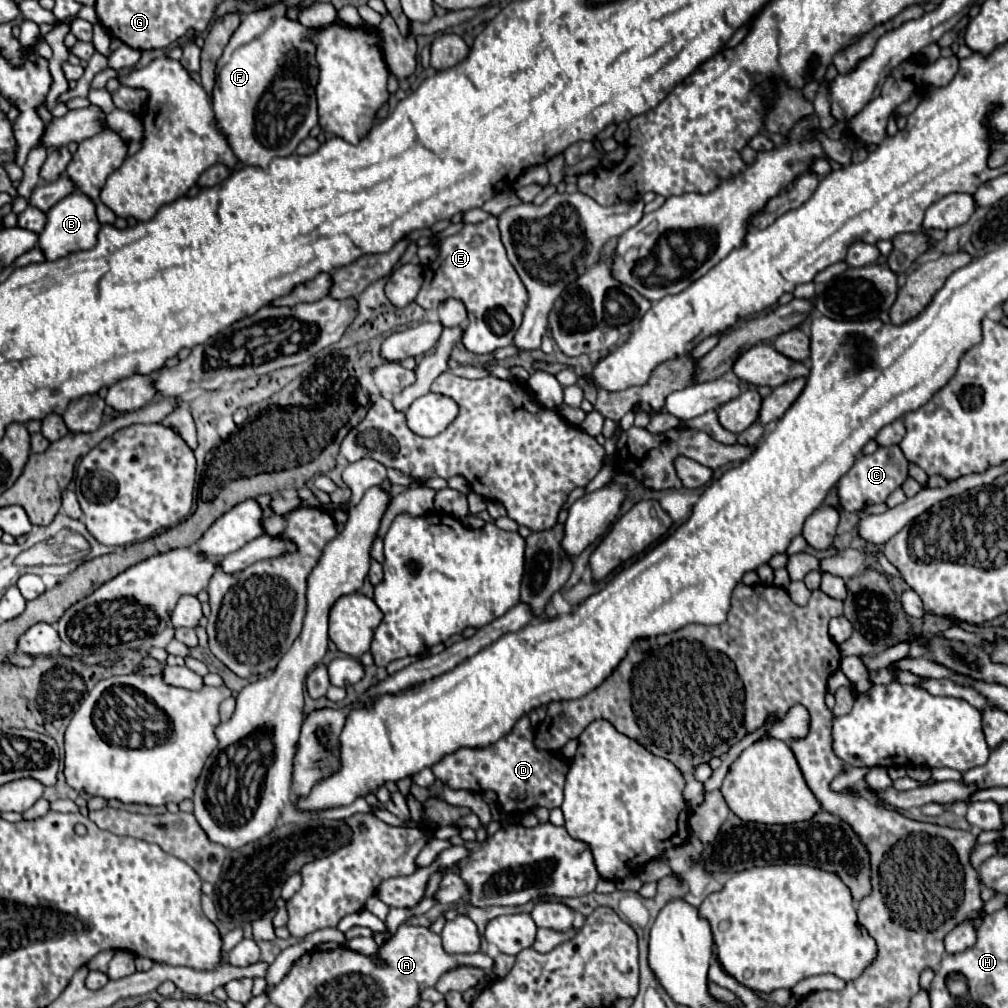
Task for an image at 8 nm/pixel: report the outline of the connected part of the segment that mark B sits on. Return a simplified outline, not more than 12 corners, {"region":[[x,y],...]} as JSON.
{"region":[[75,191],[47,211],[45,261],[97,243],[101,223]]}

